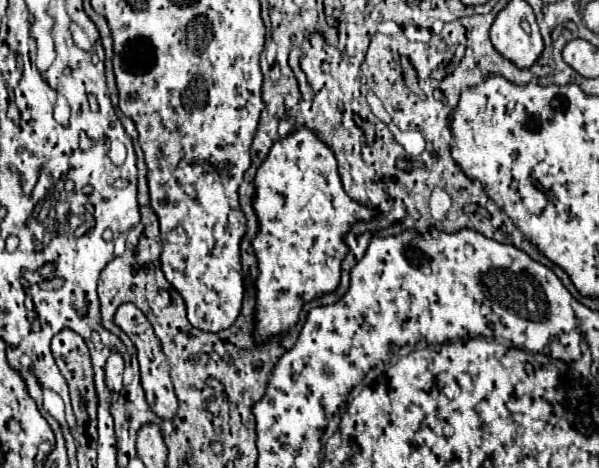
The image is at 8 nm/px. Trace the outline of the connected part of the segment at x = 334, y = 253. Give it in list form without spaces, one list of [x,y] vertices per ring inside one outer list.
[[[300,127],[288,137],[276,141],[260,165],[254,179],[254,199],[252,207],[258,217],[258,233],[252,239],[252,247],[258,259],[258,279],[256,279],[256,323],[252,327],[254,343],[268,343],[272,337],[288,335],[290,329],[298,323],[302,305],[310,303],[316,297],[332,293],[340,285],[340,263],[348,255],[346,241],[342,237],[348,235],[356,221],[372,221],[378,211],[358,201],[350,199],[342,187],[338,175],[338,161],[332,149],[320,141],[320,137],[308,127]]]

